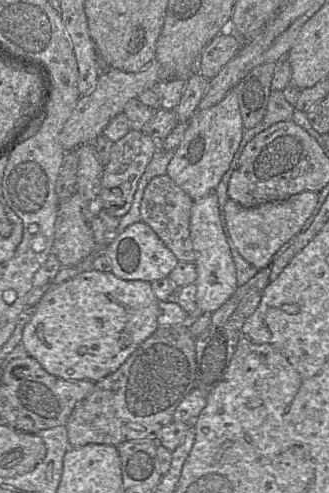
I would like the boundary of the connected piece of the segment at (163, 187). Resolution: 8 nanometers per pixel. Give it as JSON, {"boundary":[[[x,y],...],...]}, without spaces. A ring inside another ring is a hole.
{"boundary":[[[166,174],[152,178],[140,203],[141,220],[147,223],[179,261],[194,262],[195,251],[190,235],[193,200]]]}

